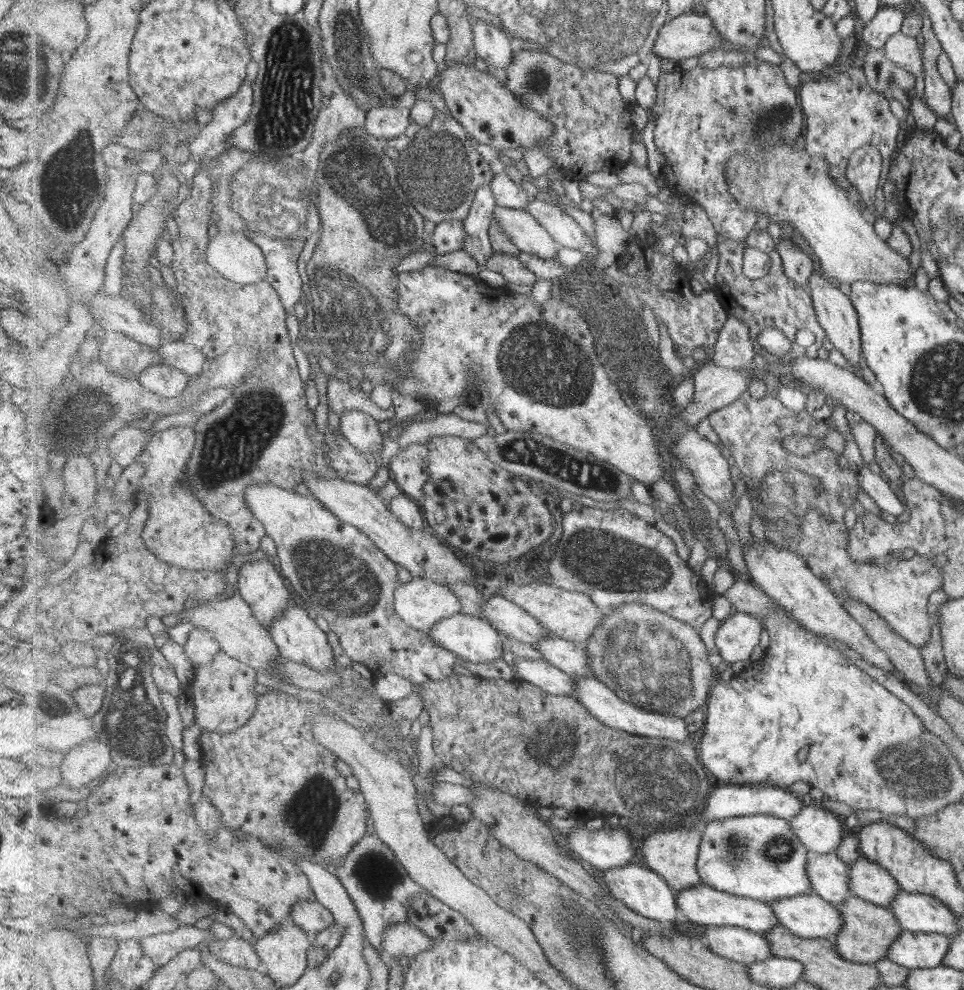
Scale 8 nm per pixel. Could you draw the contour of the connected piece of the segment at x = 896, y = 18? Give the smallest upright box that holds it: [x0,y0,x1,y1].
[862,6,906,48]

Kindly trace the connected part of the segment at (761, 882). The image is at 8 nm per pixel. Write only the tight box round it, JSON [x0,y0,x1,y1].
[698,815,814,904]

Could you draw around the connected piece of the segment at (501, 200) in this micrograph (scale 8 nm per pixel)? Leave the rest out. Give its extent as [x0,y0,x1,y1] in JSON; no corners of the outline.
[491,171,535,210]

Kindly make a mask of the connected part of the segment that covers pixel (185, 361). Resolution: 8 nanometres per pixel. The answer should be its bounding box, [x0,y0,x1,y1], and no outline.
[163,341,207,376]

